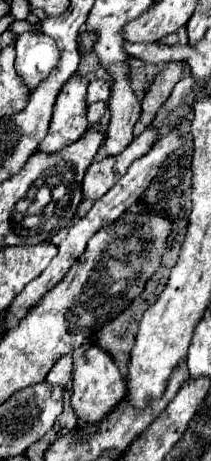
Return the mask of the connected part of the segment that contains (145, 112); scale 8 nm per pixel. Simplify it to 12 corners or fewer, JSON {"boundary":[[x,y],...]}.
{"boundary":[[180,62],[156,76],[142,98],[142,116],[134,126],[140,136],[152,124],[162,102],[184,74]]}

